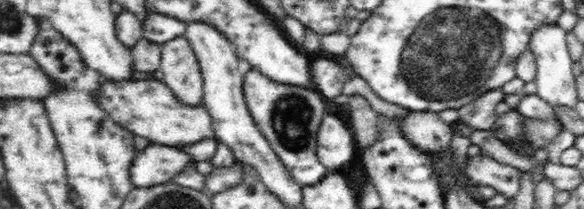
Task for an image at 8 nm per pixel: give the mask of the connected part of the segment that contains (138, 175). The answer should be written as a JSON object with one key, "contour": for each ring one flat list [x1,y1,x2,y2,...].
{"contour":[[152,142,145,150,138,151,134,159,129,173,131,183,138,188,169,182,194,162,184,151]]}

